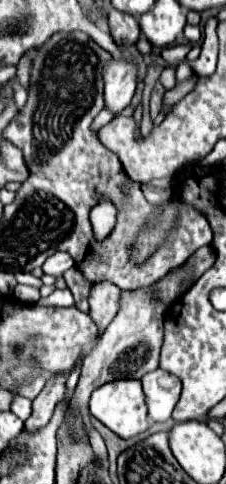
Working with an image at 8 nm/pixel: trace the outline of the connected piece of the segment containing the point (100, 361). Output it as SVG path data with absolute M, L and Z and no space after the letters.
M153 284L145 288L121 292L119 312L113 318L113 322L107 326L107 334L103 334L103 340L99 340L89 352L89 356L83 358L81 378L75 388L73 406L83 416L85 428L91 428L87 402L93 390L97 390L99 386L111 380L121 380L121 378L139 380L143 374L159 366L159 350L163 344L163 320L161 320L163 312L165 312L165 304L157 304L157 300L153 300Z

